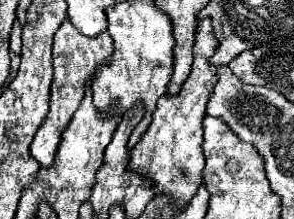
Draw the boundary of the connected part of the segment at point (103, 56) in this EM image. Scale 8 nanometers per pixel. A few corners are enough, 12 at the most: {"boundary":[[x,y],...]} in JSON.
{"boundary":[[70,20],[54,34],[50,112],[30,144],[52,166],[86,82],[112,56],[112,38],[82,36]]}

